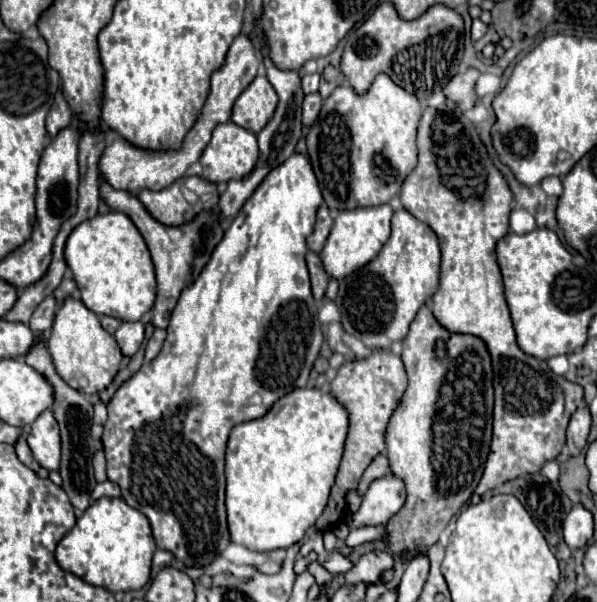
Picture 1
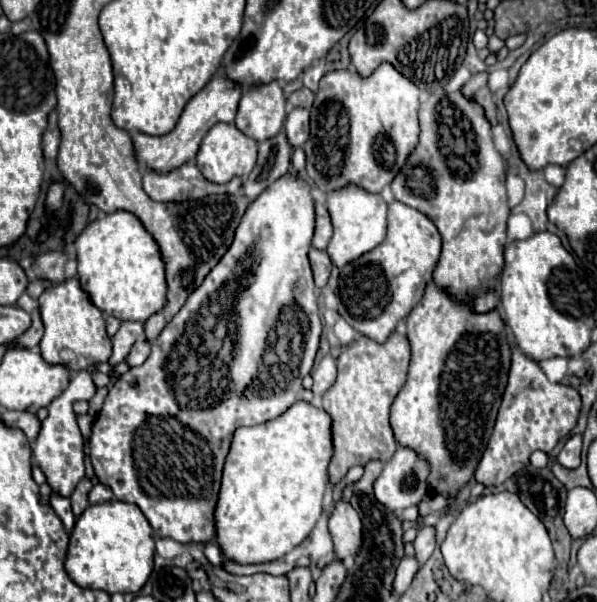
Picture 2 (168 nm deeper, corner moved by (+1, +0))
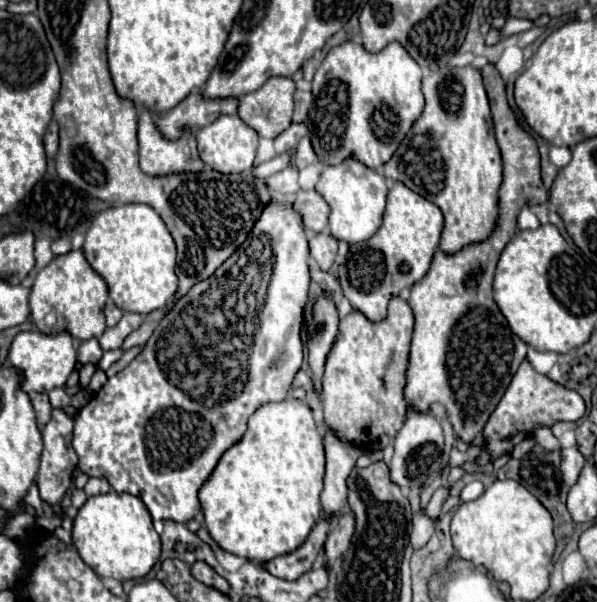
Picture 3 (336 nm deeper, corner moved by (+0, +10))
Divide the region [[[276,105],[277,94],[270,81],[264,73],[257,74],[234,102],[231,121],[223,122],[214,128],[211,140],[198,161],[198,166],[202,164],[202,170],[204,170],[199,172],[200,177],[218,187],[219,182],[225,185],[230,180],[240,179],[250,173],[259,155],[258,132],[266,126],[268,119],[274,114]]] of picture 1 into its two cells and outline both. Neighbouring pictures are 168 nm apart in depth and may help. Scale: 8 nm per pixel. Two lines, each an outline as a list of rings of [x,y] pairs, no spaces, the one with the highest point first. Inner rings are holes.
[[[264,73],[256,75],[234,102],[231,121],[254,134],[266,126],[274,114],[277,94]]]
[[[232,121],[223,122],[214,128],[212,137],[206,148],[204,148],[198,166],[202,164],[200,177],[215,184],[217,187],[230,182],[230,180],[240,179],[252,171],[257,162],[259,149],[257,144],[257,135],[251,130],[246,130],[243,126],[238,126]]]

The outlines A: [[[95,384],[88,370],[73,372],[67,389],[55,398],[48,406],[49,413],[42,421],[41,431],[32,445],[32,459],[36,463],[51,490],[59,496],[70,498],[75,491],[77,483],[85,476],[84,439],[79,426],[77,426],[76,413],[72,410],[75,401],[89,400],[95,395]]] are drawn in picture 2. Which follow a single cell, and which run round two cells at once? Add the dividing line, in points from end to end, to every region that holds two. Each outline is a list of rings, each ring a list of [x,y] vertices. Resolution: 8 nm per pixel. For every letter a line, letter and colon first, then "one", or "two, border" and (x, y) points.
A: one

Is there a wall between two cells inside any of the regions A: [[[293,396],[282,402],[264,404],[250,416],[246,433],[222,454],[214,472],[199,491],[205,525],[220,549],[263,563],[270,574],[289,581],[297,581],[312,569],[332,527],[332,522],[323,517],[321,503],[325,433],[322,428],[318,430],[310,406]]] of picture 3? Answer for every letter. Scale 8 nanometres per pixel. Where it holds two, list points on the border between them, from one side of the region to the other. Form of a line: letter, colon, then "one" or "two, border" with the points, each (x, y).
A: two, border (323, 517), (311, 528), (298, 547), (262, 562)

